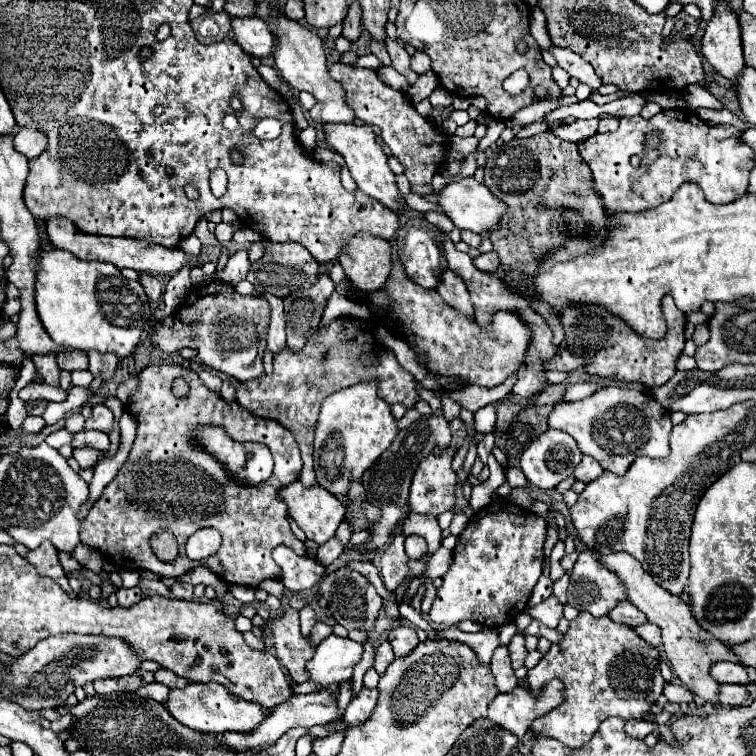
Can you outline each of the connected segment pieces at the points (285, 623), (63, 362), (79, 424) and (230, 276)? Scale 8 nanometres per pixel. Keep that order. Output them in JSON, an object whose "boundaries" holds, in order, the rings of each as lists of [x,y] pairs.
{"boundaries":[[[[288,606],[288,608],[284,608],[284,614],[280,616],[280,618],[276,618],[276,620],[263,620],[262,626],[257,627],[266,627],[272,630],[272,636],[274,636],[274,648],[276,648],[276,654],[278,654],[278,660],[280,660],[280,664],[288,670],[288,676],[290,676],[290,680],[292,682],[296,682],[296,684],[300,684],[300,682],[306,682],[308,680],[308,670],[306,670],[306,662],[314,656],[314,646],[312,646],[312,642],[310,642],[310,636],[304,636],[302,632],[300,632],[300,620],[298,620],[298,610],[294,610],[292,606]]],[[[64,350],[64,352],[58,352],[56,360],[58,360],[60,370],[68,370],[68,372],[88,370],[88,354],[82,352],[82,350]]],[[[80,412],[70,414],[68,420],[66,420],[66,430],[70,430],[70,432],[80,432],[80,430],[84,428],[84,422],[86,422],[86,418],[84,418]]],[[[238,250],[236,254],[232,254],[232,256],[228,258],[228,264],[226,264],[226,268],[222,270],[220,280],[224,280],[226,284],[236,286],[240,280],[246,278],[248,270],[250,270],[248,254],[246,254],[246,250]]]]}

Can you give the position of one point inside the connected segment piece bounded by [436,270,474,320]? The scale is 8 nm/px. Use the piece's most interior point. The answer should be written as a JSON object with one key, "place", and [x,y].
{"place":[451,288]}

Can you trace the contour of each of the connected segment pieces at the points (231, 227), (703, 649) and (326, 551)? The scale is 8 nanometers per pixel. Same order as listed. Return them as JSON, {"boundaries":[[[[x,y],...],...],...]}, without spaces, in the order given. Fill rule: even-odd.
{"boundaries":[[[[224,222],[216,224],[216,230],[214,230],[216,240],[218,240],[220,244],[230,242],[230,238],[232,238],[232,232],[234,232],[234,230],[240,230],[240,222],[236,222],[236,224],[224,224]]],[[[610,552],[608,556],[598,554],[598,560],[620,578],[622,586],[626,588],[626,598],[638,610],[642,610],[646,614],[648,622],[656,624],[662,630],[662,644],[666,648],[664,652],[666,652],[666,658],[670,658],[670,664],[672,664],[672,670],[676,672],[676,676],[680,680],[688,680],[686,686],[692,694],[698,694],[704,702],[718,704],[719,684],[712,680],[708,670],[714,662],[720,662],[720,660],[730,660],[730,662],[740,664],[738,656],[728,646],[720,644],[712,634],[702,630],[698,626],[698,622],[694,620],[690,606],[686,602],[682,602],[680,598],[672,596],[670,592],[664,592],[664,588],[660,588],[652,580],[652,576],[648,572],[644,572],[644,568],[640,566],[640,562],[636,558],[628,556],[626,552]]],[[[332,538],[332,540],[328,540],[326,544],[322,544],[322,546],[318,546],[318,552],[316,552],[316,560],[322,564],[322,566],[328,566],[328,564],[332,564],[338,556],[340,556],[340,552],[342,552],[342,544],[336,540],[336,538]]]]}

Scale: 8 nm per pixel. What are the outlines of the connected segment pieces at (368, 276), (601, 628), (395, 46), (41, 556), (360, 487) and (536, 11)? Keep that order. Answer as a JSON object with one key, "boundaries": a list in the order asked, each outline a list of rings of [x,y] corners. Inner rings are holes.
{"boundaries":[[[[368,234],[354,236],[340,254],[340,264],[358,290],[368,294],[382,290],[392,270],[390,242]]],[[[580,612],[580,618],[570,622],[568,632],[560,644],[552,644],[548,654],[528,670],[530,692],[538,696],[542,688],[558,678],[562,680],[564,700],[552,712],[532,722],[530,732],[546,732],[548,738],[556,738],[570,748],[586,744],[602,720],[618,716],[622,720],[650,718],[650,708],[664,690],[664,678],[658,666],[660,652],[640,640],[640,636],[624,624],[612,620],[588,616]]],[[[388,38],[386,40],[386,48],[388,48],[388,54],[392,58],[392,66],[408,80],[408,84],[414,84],[418,80],[418,74],[412,72],[412,68],[410,68],[410,54],[404,50],[404,46],[400,46],[396,40]]],[[[44,542],[44,544],[40,544],[36,550],[28,552],[26,560],[28,560],[32,566],[36,566],[36,570],[38,570],[40,576],[48,576],[48,578],[56,580],[71,598],[77,597],[70,588],[68,576],[64,574],[62,566],[60,566],[58,550],[56,550],[50,542]]],[[[354,480],[346,494],[346,522],[350,524],[352,532],[360,532],[368,530],[372,524],[376,524],[376,520],[380,520],[380,508],[366,500],[364,484]]],[[[534,6],[532,8],[532,18],[530,18],[530,34],[534,36],[534,40],[538,42],[538,46],[542,50],[548,50],[552,46],[550,38],[548,38],[548,32],[546,32],[546,18],[544,18],[544,12],[540,10],[540,6]]]]}

